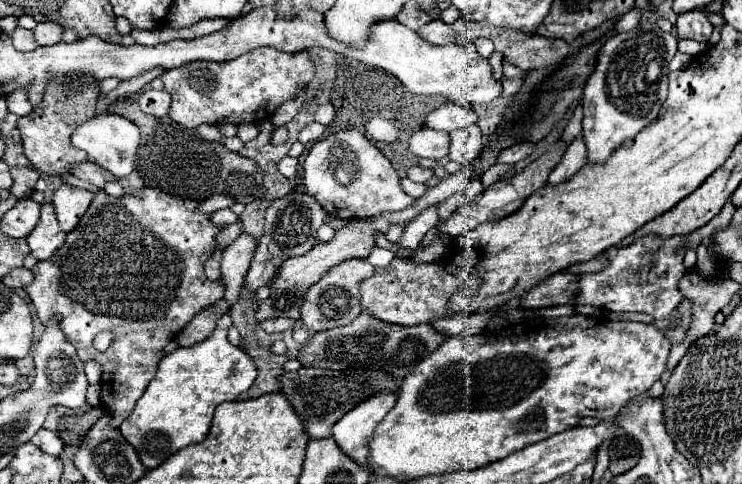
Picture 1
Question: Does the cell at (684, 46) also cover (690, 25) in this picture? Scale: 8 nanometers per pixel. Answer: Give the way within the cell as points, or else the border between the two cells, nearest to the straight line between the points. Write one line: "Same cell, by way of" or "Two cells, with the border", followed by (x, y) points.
Two cells, with the border (680, 40), (691, 39), (697, 42), (708, 42)

